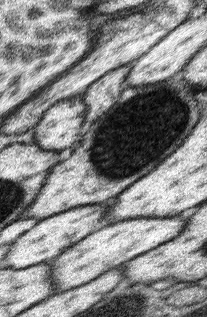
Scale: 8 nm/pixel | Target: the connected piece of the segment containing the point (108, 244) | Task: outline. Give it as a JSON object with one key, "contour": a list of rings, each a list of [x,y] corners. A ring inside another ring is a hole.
{"contour":[[[144,217],[130,220],[121,220],[110,224],[97,232],[91,232],[88,237],[76,242],[62,255],[58,255],[51,263],[51,279],[54,291],[64,292],[78,288],[98,278],[107,270],[126,263],[134,257],[158,248],[160,244],[174,240],[183,231],[186,220],[172,217]]]}

